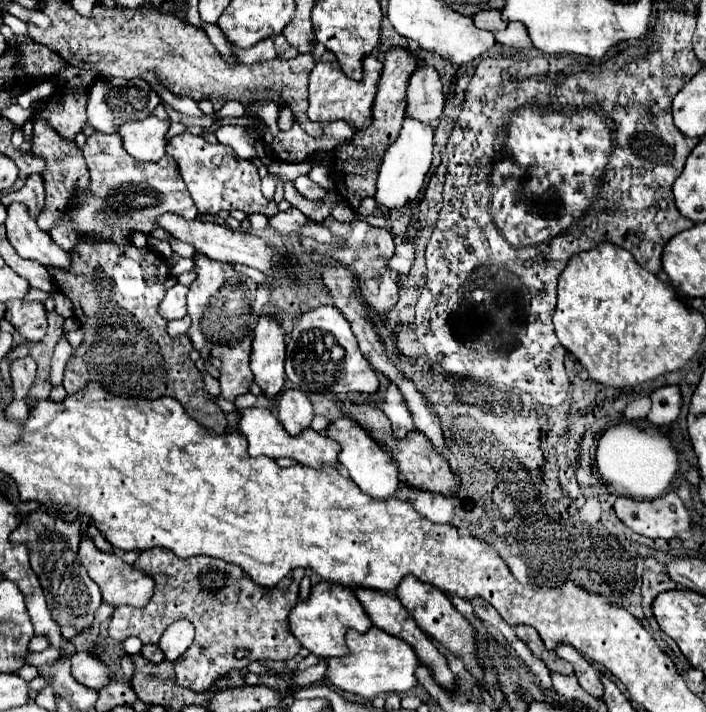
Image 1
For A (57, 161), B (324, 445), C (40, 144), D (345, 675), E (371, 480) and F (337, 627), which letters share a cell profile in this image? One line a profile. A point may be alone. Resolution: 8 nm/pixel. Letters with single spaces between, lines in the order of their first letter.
A C
B
D
E
F

